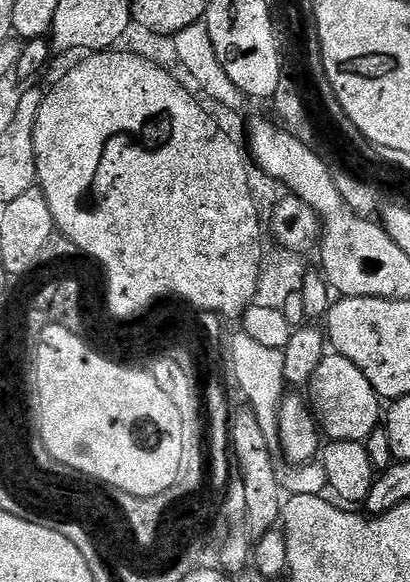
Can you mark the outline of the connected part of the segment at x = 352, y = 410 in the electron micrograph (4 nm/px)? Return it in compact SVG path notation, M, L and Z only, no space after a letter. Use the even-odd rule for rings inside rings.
M326 353L307 385L307 398L318 427L330 441L365 441L383 416L381 398L366 375L350 359Z

